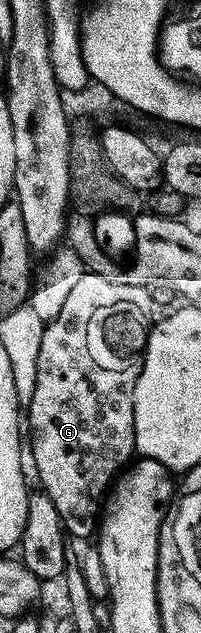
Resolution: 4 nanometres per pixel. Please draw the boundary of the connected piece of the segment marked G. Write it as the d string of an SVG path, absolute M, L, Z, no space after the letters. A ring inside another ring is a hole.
M86 273L70 290L57 317L46 324L41 338L37 381L33 399L25 408L25 423L31 426L31 459L43 486L40 487L42 494L53 501L64 532L70 538L94 536L109 488L136 454L135 386L143 368L143 353L147 350L149 322L143 307L150 305L151 293L146 287L121 285L118 281Z

